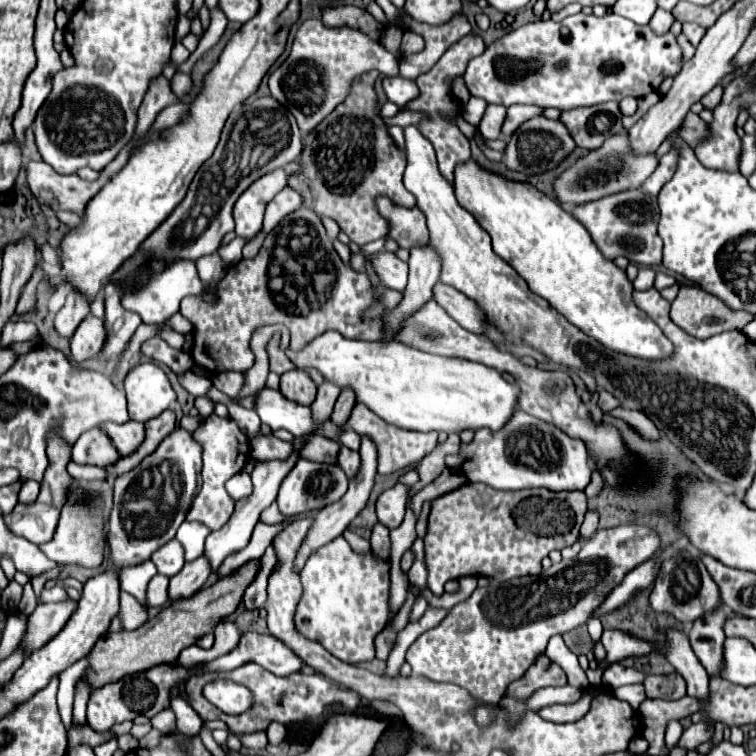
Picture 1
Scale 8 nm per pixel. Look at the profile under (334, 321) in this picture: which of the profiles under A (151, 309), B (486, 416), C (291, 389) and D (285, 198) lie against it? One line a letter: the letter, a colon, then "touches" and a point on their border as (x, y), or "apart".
A: touches (190, 294)
B: touches (336, 331)
C: apart
D: touches (283, 217)

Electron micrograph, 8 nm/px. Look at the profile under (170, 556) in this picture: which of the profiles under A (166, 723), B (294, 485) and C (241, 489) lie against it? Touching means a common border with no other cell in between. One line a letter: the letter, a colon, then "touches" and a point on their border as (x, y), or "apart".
A: apart
B: apart
C: apart

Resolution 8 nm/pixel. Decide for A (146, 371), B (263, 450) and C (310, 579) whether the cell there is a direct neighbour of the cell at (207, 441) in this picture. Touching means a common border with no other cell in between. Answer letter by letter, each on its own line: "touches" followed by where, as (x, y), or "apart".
A: apart
B: touches (249, 449)
C: apart

